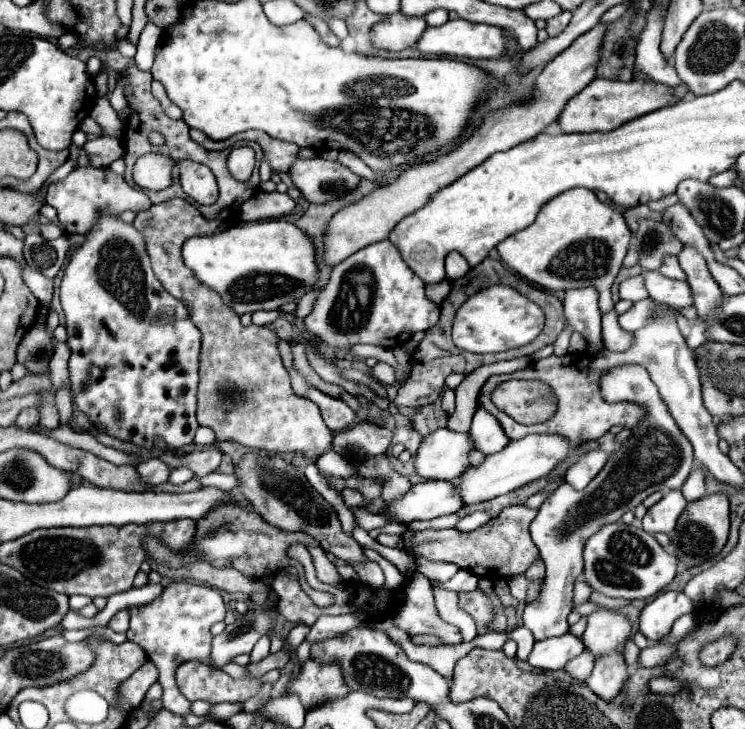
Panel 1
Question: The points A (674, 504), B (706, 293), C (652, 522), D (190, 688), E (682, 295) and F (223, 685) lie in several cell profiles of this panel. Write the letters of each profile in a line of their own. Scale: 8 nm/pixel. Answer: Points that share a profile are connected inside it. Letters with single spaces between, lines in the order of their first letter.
A C
B
D F
E

